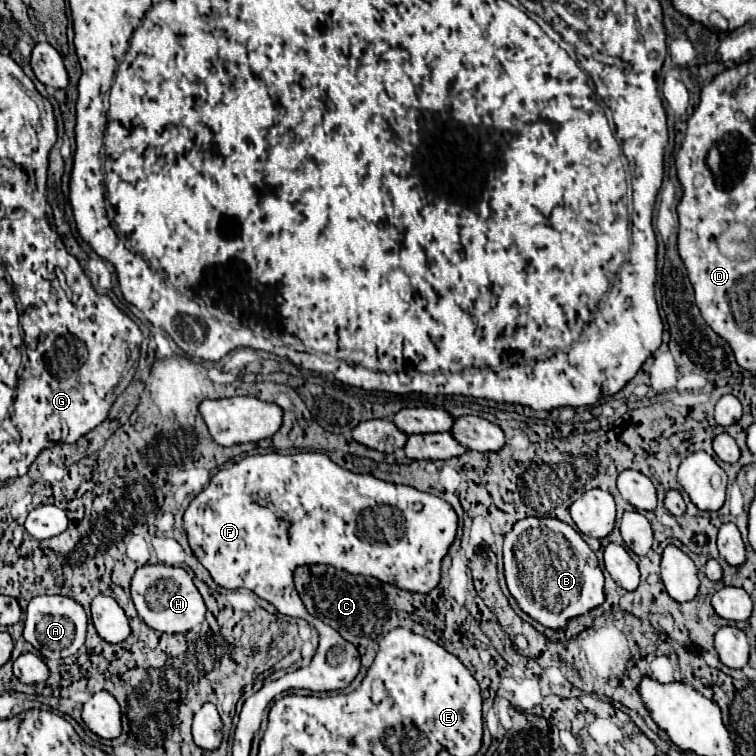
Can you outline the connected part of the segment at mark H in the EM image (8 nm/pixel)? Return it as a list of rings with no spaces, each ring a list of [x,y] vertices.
[[[143,565],[135,571],[131,581],[131,597],[139,617],[157,631],[185,633],[205,621],[205,603],[189,573],[171,565]]]

